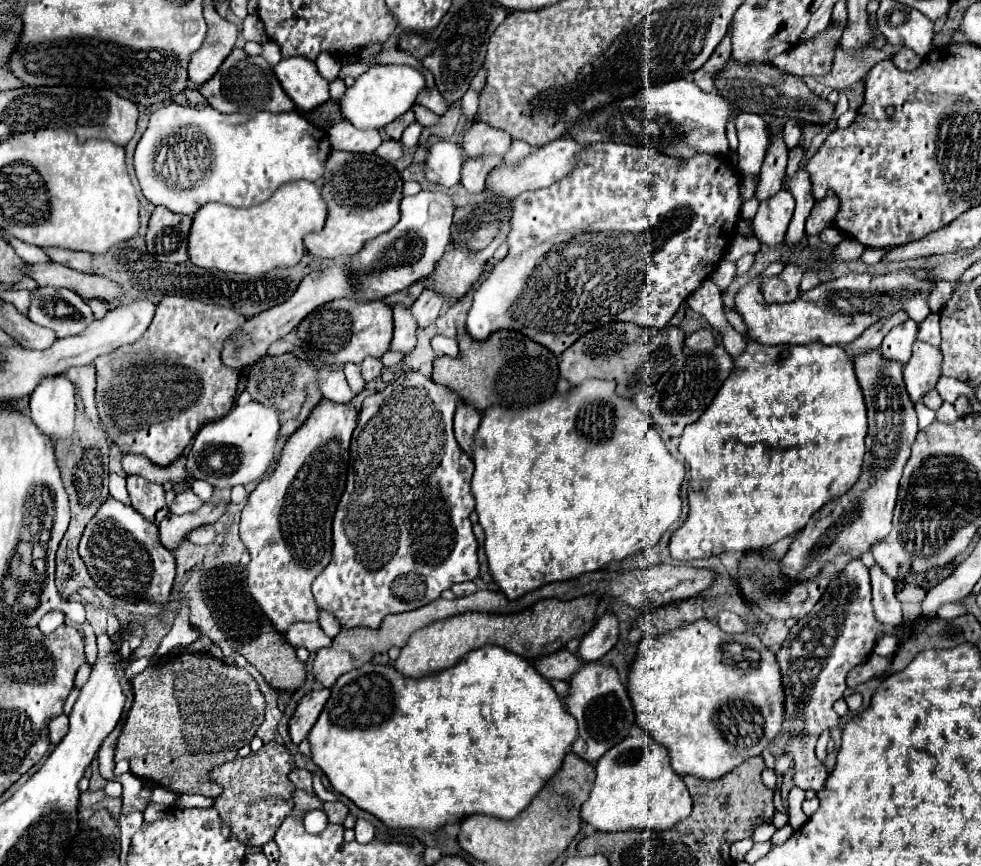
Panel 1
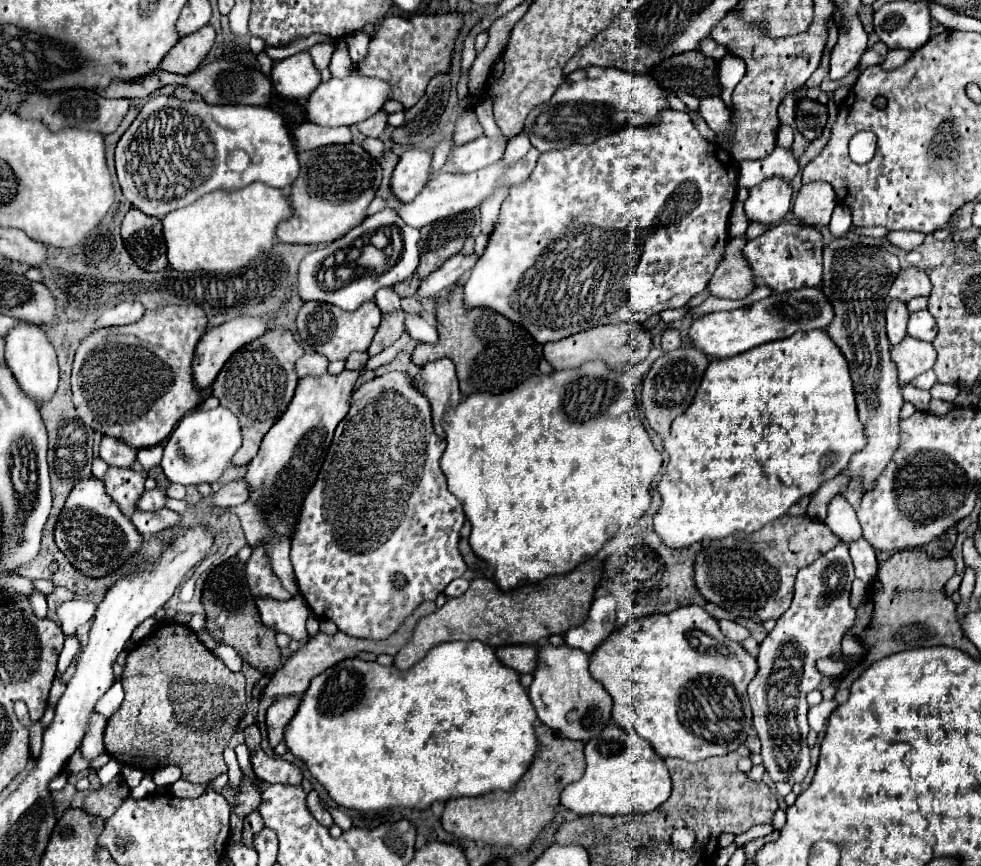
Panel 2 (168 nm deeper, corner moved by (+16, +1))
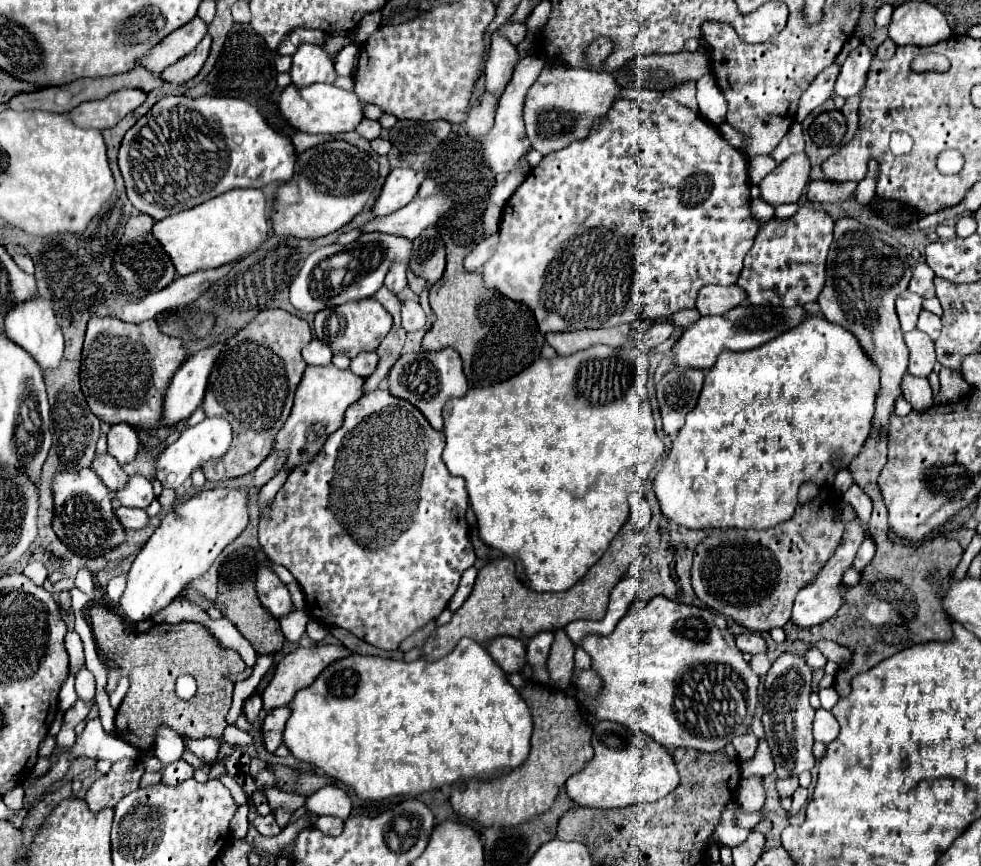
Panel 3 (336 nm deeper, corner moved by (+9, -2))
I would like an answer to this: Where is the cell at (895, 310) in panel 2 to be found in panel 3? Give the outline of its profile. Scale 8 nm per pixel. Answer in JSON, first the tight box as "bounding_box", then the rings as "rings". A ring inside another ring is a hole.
{"bounding_box":[897,291,923,333],"rings":[[[905,291],[903,295],[899,295],[897,315],[899,315],[899,321],[901,321],[901,331],[903,333],[915,329],[917,317],[919,317],[919,311],[921,311],[921,301],[923,301],[923,297],[919,297],[911,291]]]}

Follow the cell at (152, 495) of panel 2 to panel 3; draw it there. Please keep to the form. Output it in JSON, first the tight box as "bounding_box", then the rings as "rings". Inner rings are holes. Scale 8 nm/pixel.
{"bounding_box":[113,475,157,507],"rings":[[[133,475],[129,477],[129,483],[123,491],[113,493],[113,499],[123,507],[149,507],[151,501],[155,501],[157,497],[153,493],[153,485],[149,479]]]}

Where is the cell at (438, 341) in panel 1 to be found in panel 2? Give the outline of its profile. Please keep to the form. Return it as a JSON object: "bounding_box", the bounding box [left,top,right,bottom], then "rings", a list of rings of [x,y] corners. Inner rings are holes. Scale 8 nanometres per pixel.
{"bounding_box":[406,314,438,344],"rings":[[[406,314],[406,330],[408,334],[418,340],[418,342],[428,342],[434,344],[438,340],[438,332],[434,324],[430,324],[424,316],[420,314]]]}

